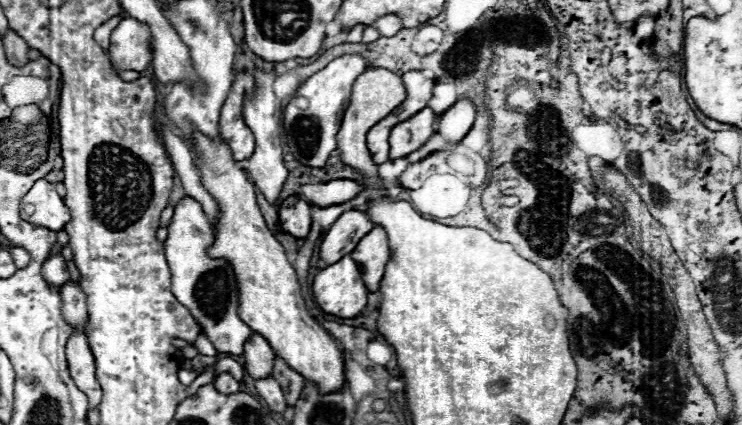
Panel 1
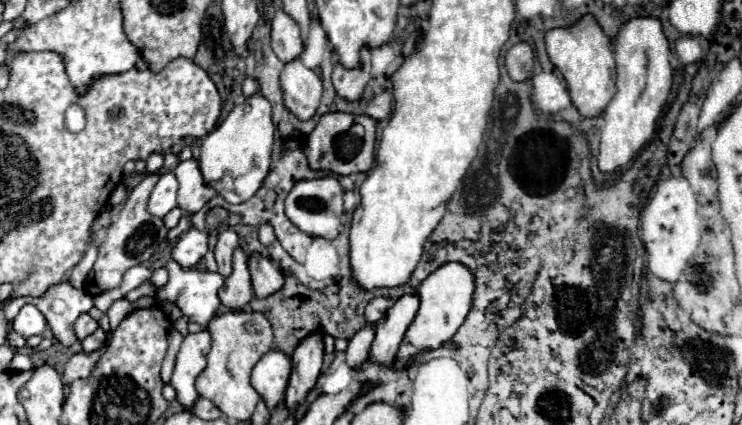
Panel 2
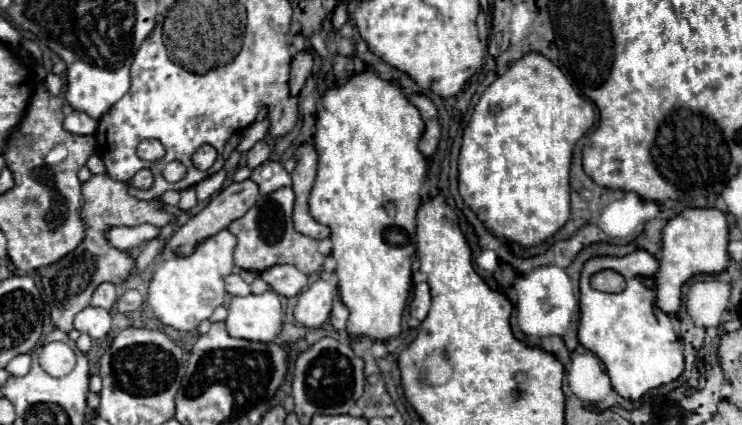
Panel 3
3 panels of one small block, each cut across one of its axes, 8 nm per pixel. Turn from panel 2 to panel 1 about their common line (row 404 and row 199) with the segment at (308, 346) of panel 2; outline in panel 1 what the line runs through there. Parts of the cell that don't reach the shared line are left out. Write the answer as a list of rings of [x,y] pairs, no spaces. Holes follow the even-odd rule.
[[[298,196],[286,198],[278,208],[280,230],[294,238],[304,238],[310,232],[310,204],[298,200]]]

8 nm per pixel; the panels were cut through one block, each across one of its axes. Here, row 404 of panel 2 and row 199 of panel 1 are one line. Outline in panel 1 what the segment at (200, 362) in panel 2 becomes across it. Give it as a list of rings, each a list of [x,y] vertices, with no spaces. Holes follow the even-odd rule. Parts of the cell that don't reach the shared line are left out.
[[[184,196],[174,210],[172,224],[168,226],[168,240],[164,242],[166,260],[172,270],[172,294],[190,310],[220,354],[242,356],[244,342],[252,336],[252,330],[238,318],[238,286],[232,266],[224,258],[212,260],[206,254],[214,238],[214,230],[202,212],[202,206]]]

